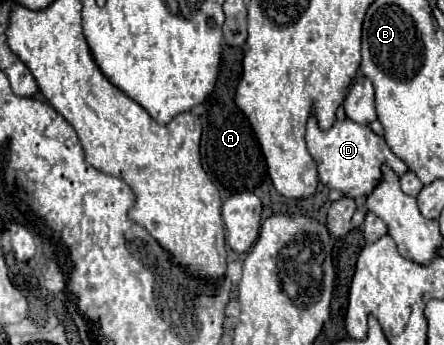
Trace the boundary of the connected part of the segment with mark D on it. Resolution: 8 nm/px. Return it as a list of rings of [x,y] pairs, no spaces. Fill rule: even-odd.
[[[308,120],[308,130],[306,130],[306,144],[312,154],[312,158],[318,164],[318,178],[324,186],[330,190],[338,190],[350,198],[362,198],[368,196],[372,190],[364,188],[364,184],[378,184],[382,180],[382,166],[388,166],[396,172],[396,176],[402,176],[408,172],[406,164],[392,154],[384,138],[376,136],[368,126],[356,124],[352,120],[336,122],[330,130],[320,130],[316,126],[316,120]],[[352,178],[364,178],[364,182],[350,182]]]

